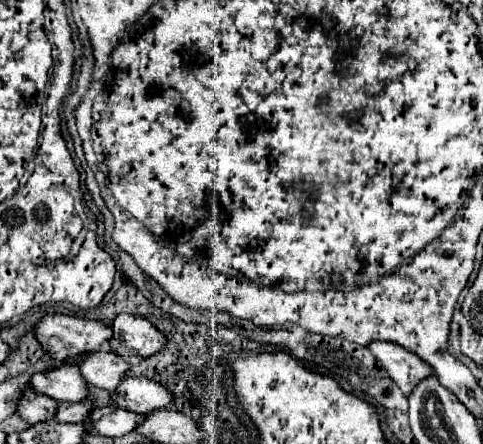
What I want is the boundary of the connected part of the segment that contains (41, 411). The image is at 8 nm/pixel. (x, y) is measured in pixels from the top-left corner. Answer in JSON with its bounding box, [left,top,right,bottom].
[18,391,58,425]

